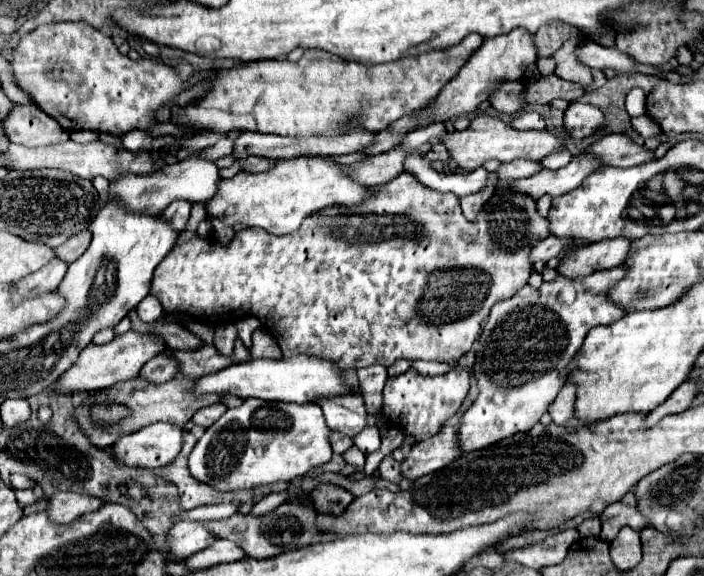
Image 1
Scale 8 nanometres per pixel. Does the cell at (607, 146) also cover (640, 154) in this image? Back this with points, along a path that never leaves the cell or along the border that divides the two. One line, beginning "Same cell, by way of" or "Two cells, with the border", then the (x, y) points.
Same cell, by way of (620, 163)

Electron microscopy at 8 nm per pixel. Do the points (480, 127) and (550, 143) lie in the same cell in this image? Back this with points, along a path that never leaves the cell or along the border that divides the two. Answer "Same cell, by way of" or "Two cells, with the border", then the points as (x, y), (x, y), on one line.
Same cell, by way of (481, 126)

